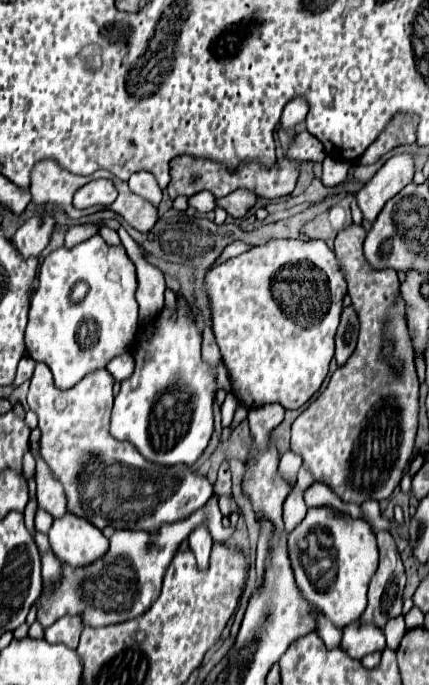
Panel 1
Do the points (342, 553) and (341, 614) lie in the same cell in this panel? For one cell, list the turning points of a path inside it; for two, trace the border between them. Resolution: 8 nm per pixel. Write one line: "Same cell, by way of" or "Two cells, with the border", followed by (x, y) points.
Same cell, by way of (342, 584)

